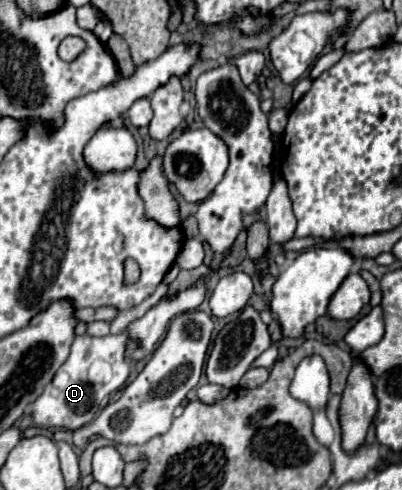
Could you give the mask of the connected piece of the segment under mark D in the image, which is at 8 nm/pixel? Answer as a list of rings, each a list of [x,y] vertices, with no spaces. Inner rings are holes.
[[[128,332],[108,334],[104,338],[94,338],[88,334],[76,336],[68,360],[60,366],[52,382],[30,406],[34,424],[40,428],[78,430],[84,424],[92,422],[100,410],[100,402],[112,392],[120,390],[132,372],[134,364],[126,360],[128,340]]]

